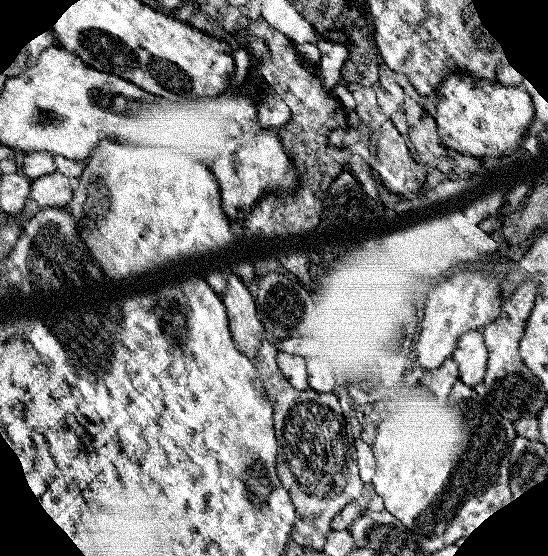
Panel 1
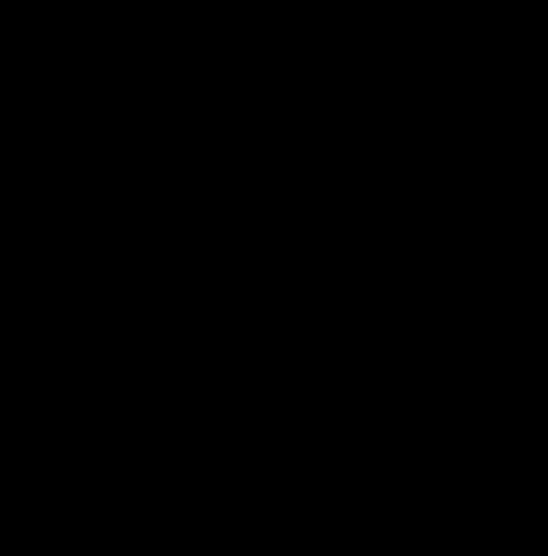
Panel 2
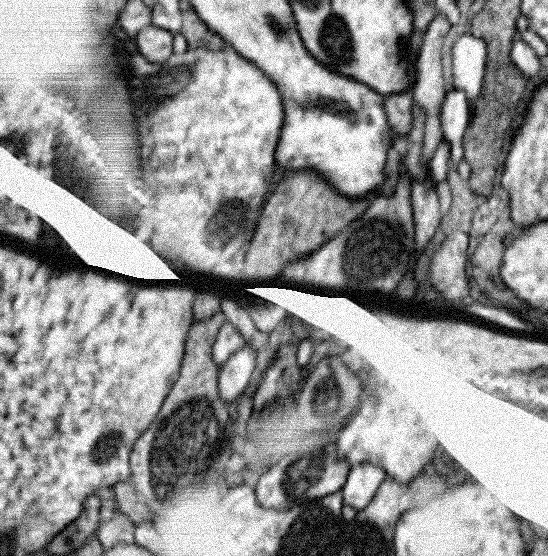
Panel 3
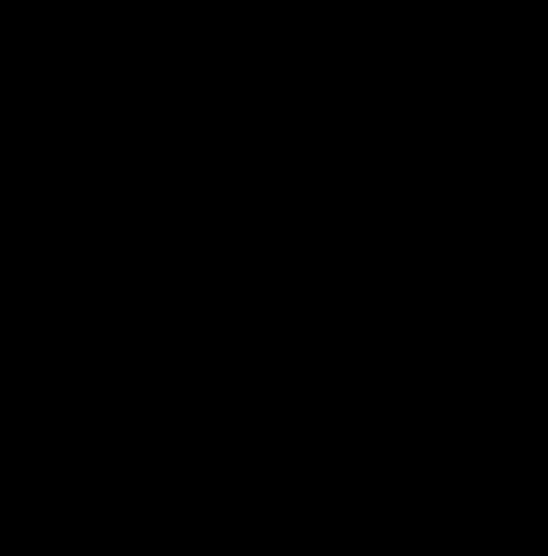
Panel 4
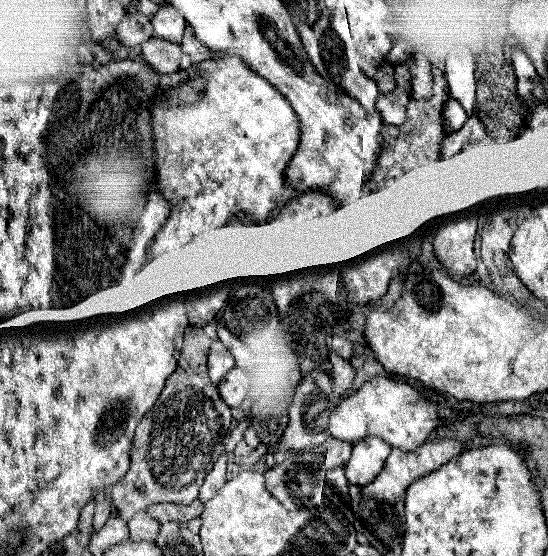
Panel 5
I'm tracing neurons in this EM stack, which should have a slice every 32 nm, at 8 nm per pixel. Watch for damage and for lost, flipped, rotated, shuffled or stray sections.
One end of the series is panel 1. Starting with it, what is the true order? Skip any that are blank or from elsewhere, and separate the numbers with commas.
1, 5, 3

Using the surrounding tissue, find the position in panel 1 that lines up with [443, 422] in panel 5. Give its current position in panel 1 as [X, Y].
[504, 276]

